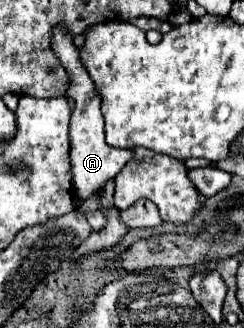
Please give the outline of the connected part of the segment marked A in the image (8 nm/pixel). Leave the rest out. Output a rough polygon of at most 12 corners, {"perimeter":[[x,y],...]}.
{"perimeter":[[56,26],[52,48],[76,100],[70,174],[76,196],[100,194],[130,150],[108,146],[100,96],[72,36]]}

